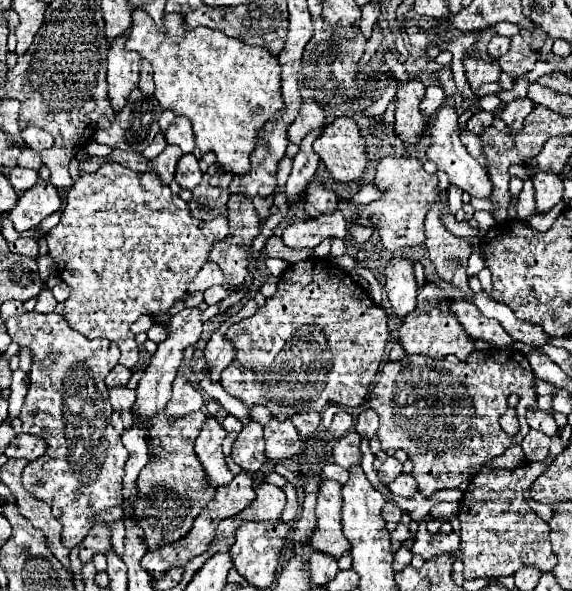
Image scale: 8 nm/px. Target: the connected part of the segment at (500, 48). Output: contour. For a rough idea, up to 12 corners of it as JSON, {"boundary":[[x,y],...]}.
{"boundary":[[494,35],[488,55],[498,59],[508,51],[510,39]]}

